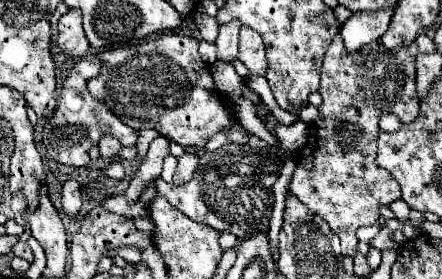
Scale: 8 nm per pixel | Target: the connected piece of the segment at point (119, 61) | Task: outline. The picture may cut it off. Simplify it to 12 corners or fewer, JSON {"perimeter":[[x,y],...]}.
{"perimeter":[[194,37],[102,51],[94,99],[200,155],[232,123]]}

